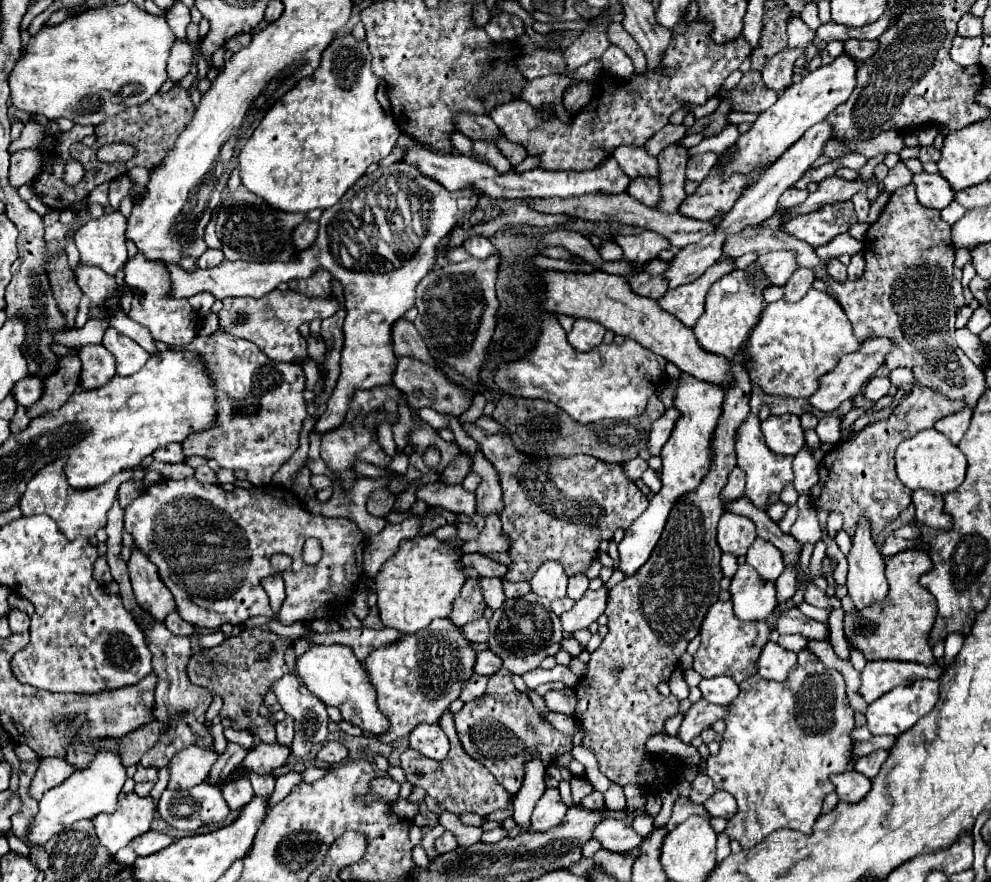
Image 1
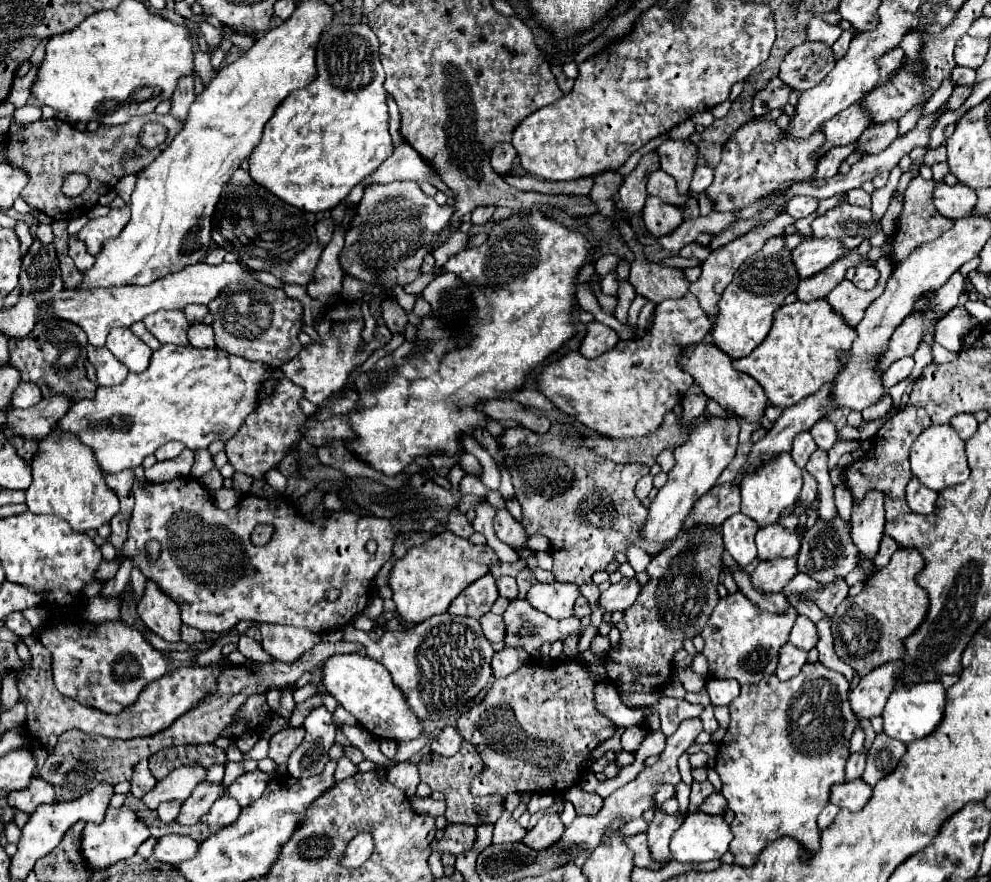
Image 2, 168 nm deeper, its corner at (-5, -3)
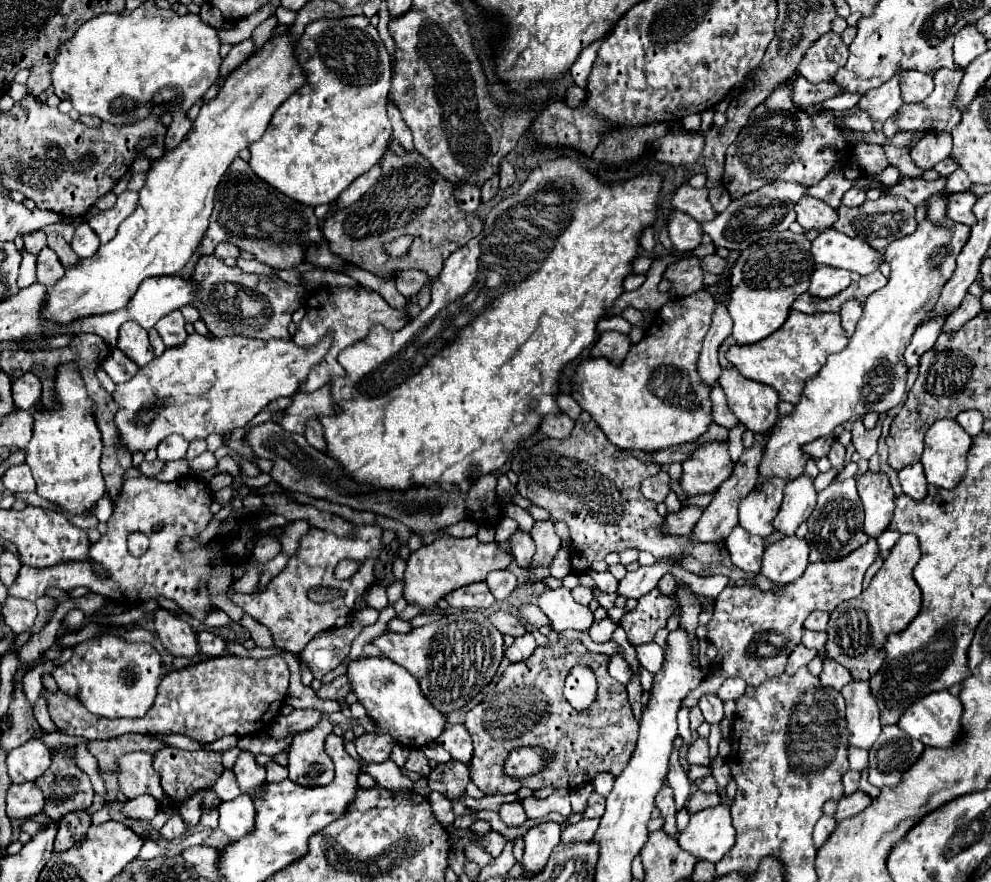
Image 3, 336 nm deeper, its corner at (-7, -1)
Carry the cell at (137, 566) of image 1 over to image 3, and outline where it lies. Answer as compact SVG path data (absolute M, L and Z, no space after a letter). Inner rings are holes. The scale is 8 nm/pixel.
M159 609L157 617L155 617L155 629L157 629L159 641L173 657L189 657L191 659L191 657L199 655L197 633L183 619L171 615L165 609Z

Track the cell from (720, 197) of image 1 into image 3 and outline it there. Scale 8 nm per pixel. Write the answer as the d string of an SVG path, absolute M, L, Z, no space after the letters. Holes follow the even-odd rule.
M793 73L767 97L765 103L755 107L749 121L739 131L737 139L729 145L725 157L723 187L731 193L733 199L739 199L749 191L755 191L777 179L811 187L827 177L833 169L847 163L851 149L849 143L843 139L833 113L821 111L809 115L793 103L791 85L797 77L799 73Z

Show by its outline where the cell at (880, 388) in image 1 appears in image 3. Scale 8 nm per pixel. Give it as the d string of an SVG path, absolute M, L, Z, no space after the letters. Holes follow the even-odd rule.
M947 313L939 315L939 317L933 317L933 319L927 319L925 323L921 323L915 333L913 333L913 339L911 339L911 345L907 347L907 353L905 353L905 361L907 361L907 367L913 367L913 365L919 365L919 359L921 355L931 349L931 345L935 345L943 325L945 325L945 319L947 319Z

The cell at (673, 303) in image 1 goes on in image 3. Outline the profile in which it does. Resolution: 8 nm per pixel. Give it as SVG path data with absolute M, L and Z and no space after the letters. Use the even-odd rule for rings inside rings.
M701 289L691 297L675 299L663 305L653 321L653 327L645 337L633 345L623 361L623 365L609 365L607 359L589 359L577 367L573 379L573 397L579 405L591 413L605 437L625 451L661 451L675 445L697 441L713 423L711 419L711 385L703 383L697 373L697 361L703 345L703 337L711 327L711 315L715 311L715 301L709 291Z

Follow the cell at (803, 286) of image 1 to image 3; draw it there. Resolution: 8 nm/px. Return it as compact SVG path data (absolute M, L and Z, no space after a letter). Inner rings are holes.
M819 265L811 277L809 293L815 297L833 297L835 293L847 289L851 275L845 269L835 269L829 265Z

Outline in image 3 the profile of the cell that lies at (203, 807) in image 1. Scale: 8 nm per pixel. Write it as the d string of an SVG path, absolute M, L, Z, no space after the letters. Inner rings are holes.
M247 795L219 805L219 829L233 841L255 829L255 805Z

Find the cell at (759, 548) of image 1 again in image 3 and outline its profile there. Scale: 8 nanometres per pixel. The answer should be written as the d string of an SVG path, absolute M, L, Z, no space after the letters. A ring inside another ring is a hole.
M801 475L785 485L783 505L775 517L775 529L785 535L795 535L797 527L807 521L815 509L817 491L809 475Z

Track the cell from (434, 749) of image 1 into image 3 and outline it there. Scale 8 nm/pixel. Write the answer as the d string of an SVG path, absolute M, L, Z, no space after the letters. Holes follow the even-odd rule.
M447 725L447 729L441 733L437 743L455 759L461 763L469 763L473 757L473 745L471 735L467 733L465 725Z

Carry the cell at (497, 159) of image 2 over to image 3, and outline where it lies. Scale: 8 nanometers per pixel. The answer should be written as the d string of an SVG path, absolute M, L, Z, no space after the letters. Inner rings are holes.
M501 161L499 177L501 177L501 183L499 183L501 189L507 189L509 185L513 185L513 181L515 181L515 171L513 171L513 165L511 165L509 161Z

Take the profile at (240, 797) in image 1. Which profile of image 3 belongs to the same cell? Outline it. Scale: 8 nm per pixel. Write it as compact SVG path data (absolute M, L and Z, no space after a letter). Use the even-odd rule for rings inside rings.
M249 751L239 753L239 757L235 761L235 767L233 767L233 773L235 773L237 783L239 783L243 793L265 783L265 767L257 765L255 755L249 753Z

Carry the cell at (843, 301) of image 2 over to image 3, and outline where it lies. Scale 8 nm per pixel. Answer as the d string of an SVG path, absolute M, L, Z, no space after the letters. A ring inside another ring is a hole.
M847 301L847 303L843 305L843 309L841 309L841 319L843 319L843 329L845 329L847 337L853 335L855 325L857 325L861 313L863 313L863 307L859 305L859 301Z

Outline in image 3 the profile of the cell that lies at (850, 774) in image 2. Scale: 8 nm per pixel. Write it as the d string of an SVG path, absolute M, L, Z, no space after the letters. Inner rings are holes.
M847 771L843 775L843 787L845 787L845 795L851 795L859 789L859 773L857 771Z

